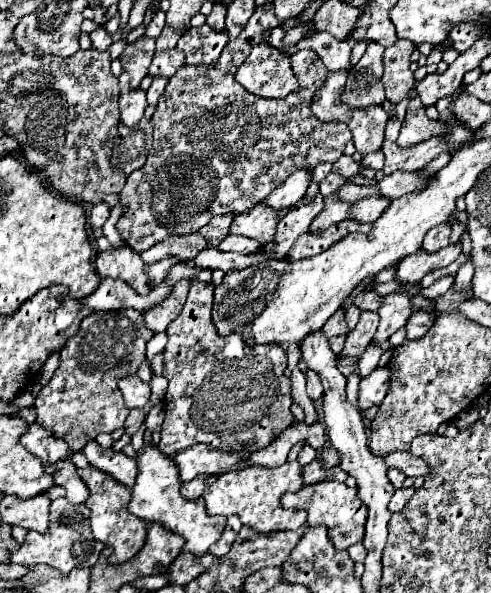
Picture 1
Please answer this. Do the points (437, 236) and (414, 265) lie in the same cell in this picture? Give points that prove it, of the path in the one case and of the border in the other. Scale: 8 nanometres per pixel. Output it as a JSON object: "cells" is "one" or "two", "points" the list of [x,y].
{"cells":"two","points":[[422,248],[425,249],[426,253],[437,253],[438,251],[444,249],[444,247],[448,247],[448,245],[451,245]]}

